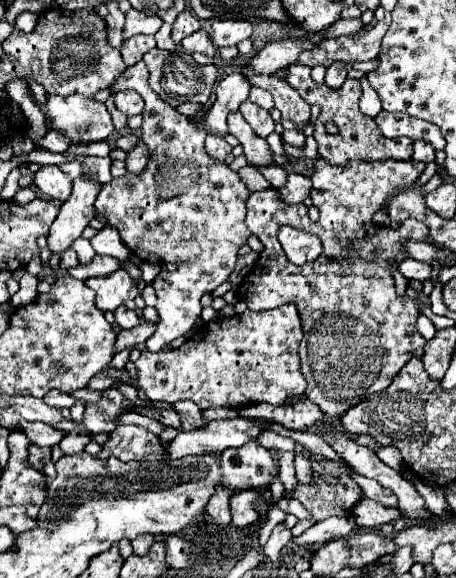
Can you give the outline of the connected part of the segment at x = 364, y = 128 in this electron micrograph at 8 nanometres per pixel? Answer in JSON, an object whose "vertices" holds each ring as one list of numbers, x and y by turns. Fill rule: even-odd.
{"vertices":[[293,63,293,65,289,65,287,73,289,73,287,83,293,89,297,89,297,93,307,103,321,107,321,113,315,121,313,137,319,143,319,157,323,157,327,163,345,165,347,161,353,161,353,159,367,161,367,163,381,161,381,159,401,159,401,161,411,159,411,155,413,155,413,141,411,139,405,139,405,137,403,139,387,139,387,137,383,137,383,133,379,133,379,127,375,125,375,121,359,111,359,107,355,105,355,101,361,95,361,85,357,79,347,79,343,83,343,87,331,89,325,83,315,83,309,75,309,67,305,67,305,65],[329,121,333,121,339,127,339,131,335,135,325,131,325,123,329,123]]}

